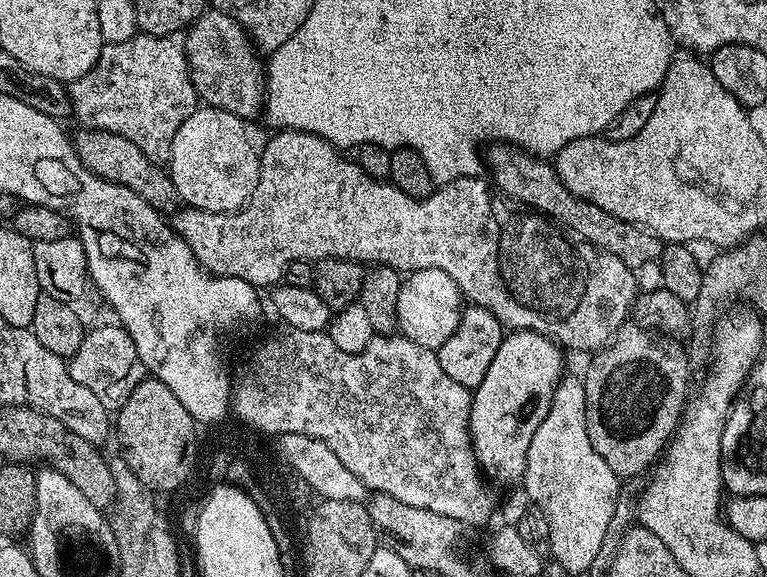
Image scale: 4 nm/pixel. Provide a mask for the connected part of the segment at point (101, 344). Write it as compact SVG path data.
M119 323L104 324L101 328L89 327L84 333L82 346L67 361L68 373L79 385L86 387L105 408L118 410L130 398L134 386L145 379L146 369L136 353L128 331Z

